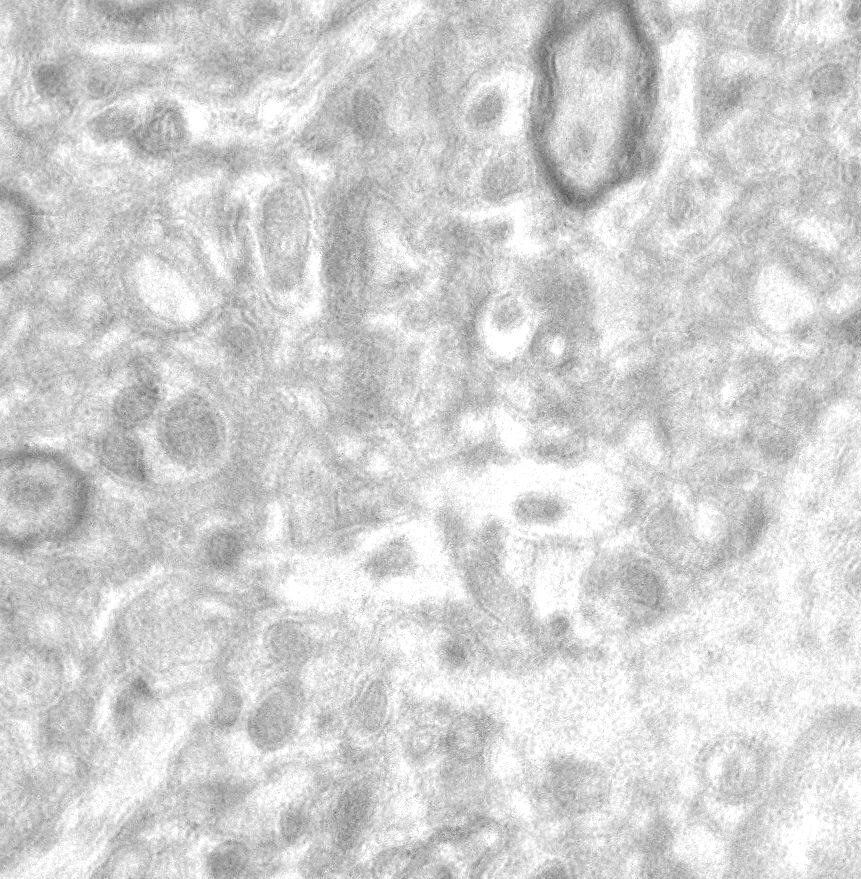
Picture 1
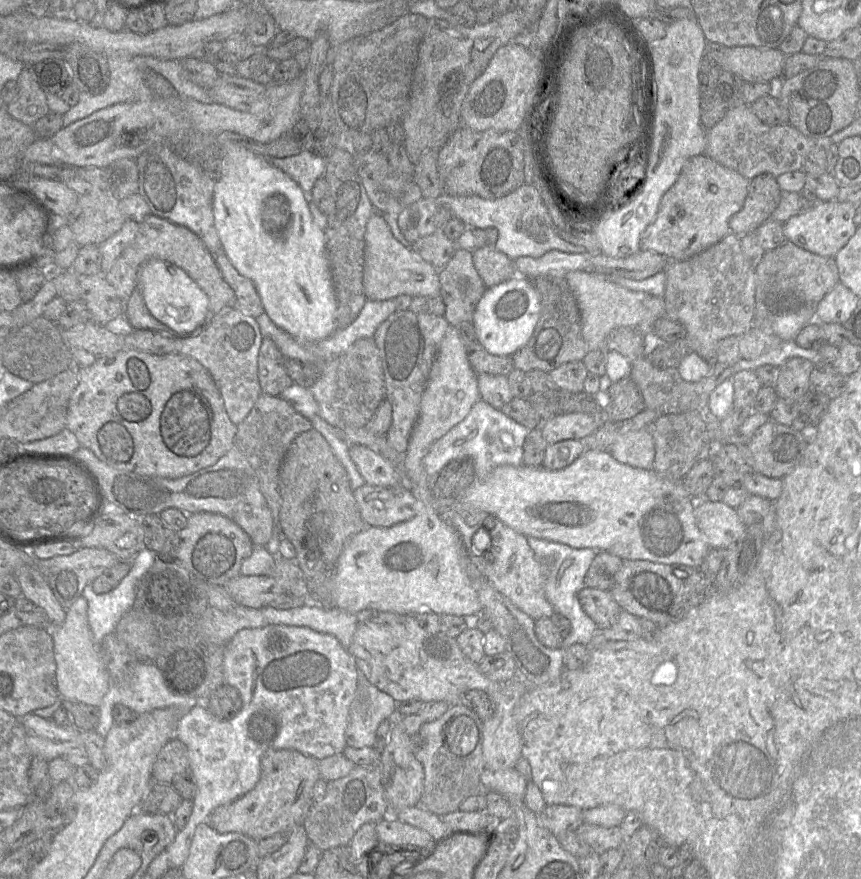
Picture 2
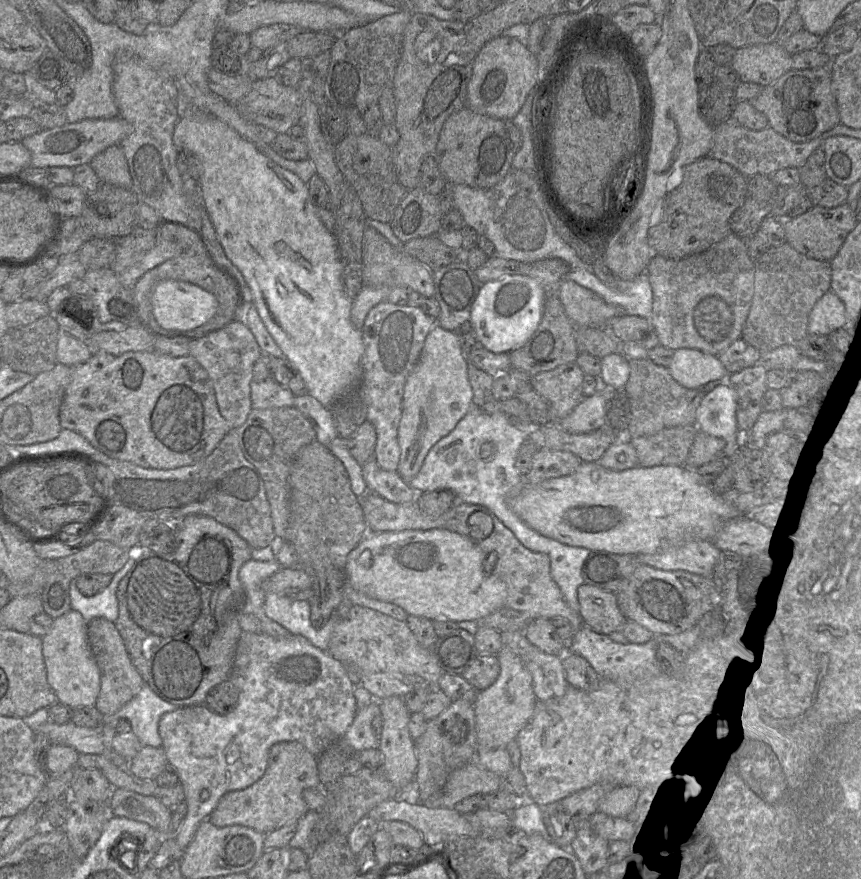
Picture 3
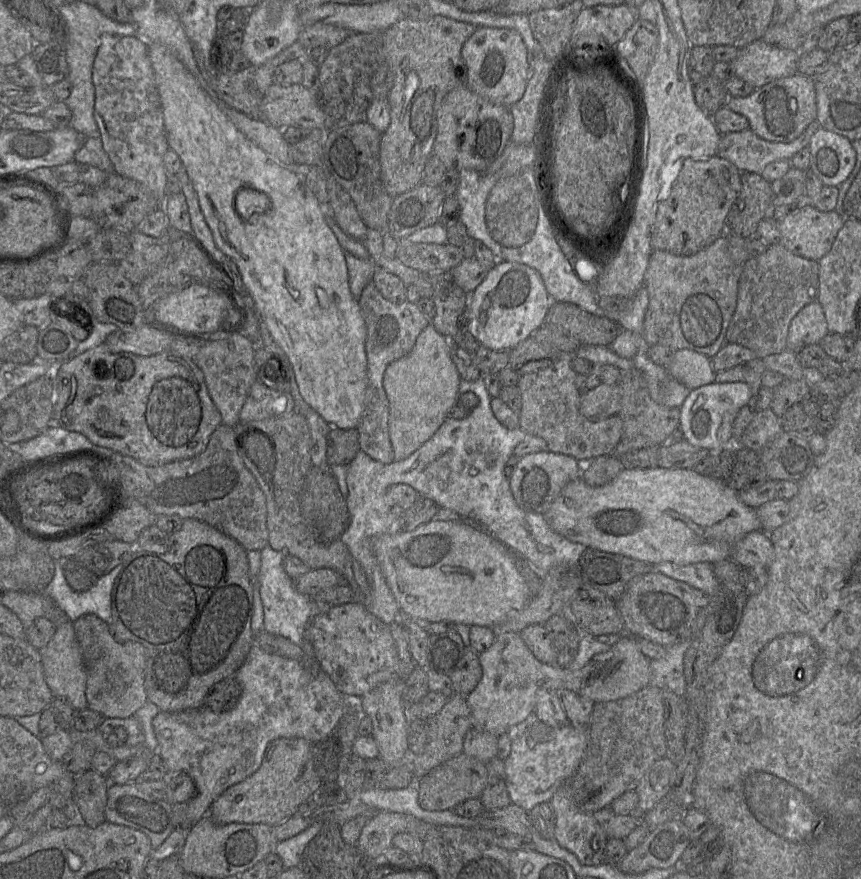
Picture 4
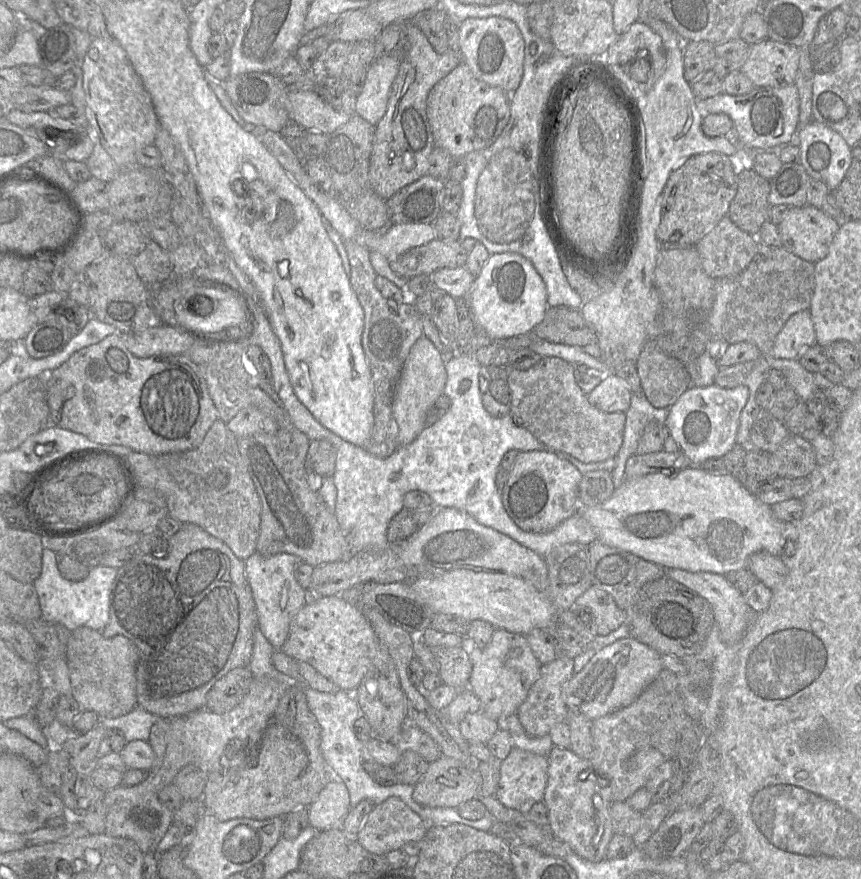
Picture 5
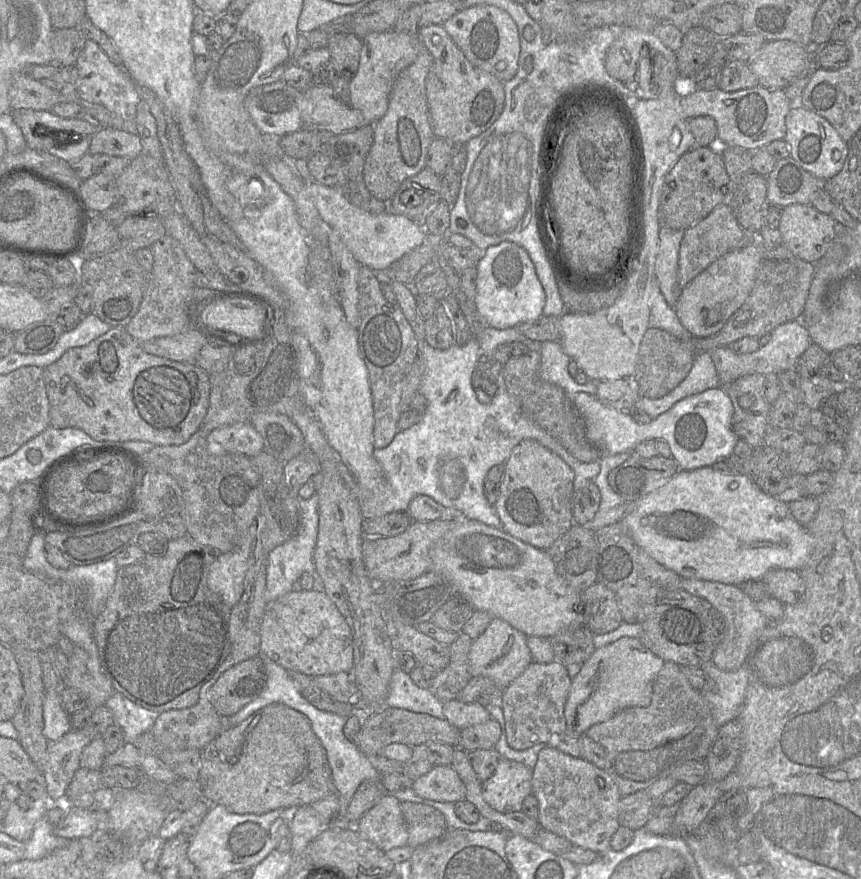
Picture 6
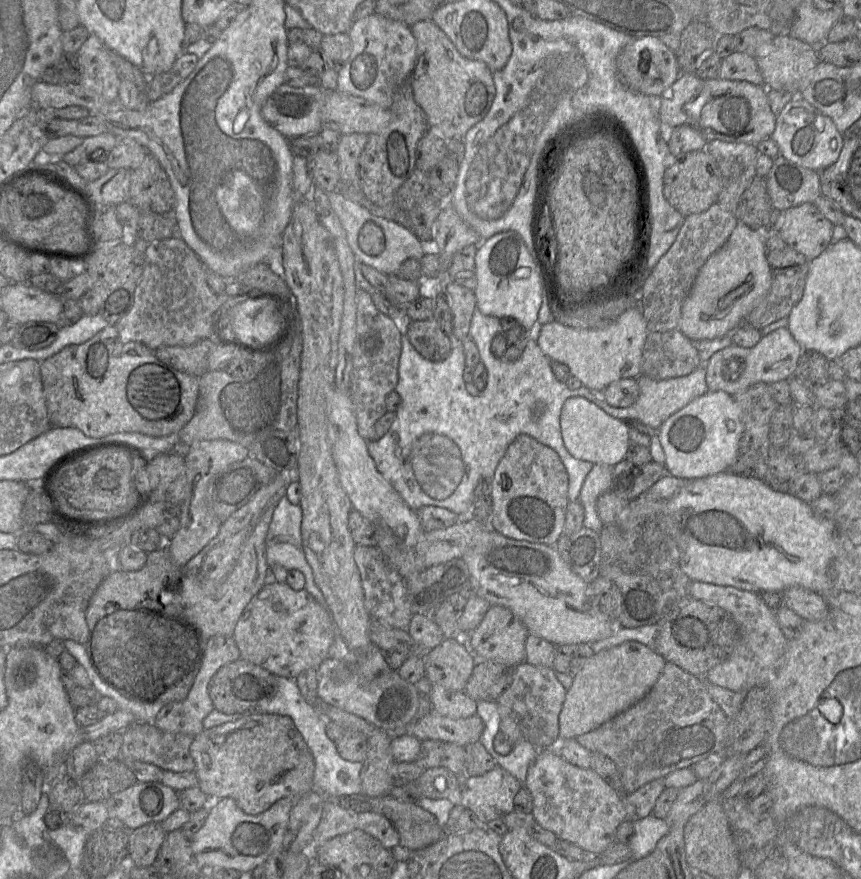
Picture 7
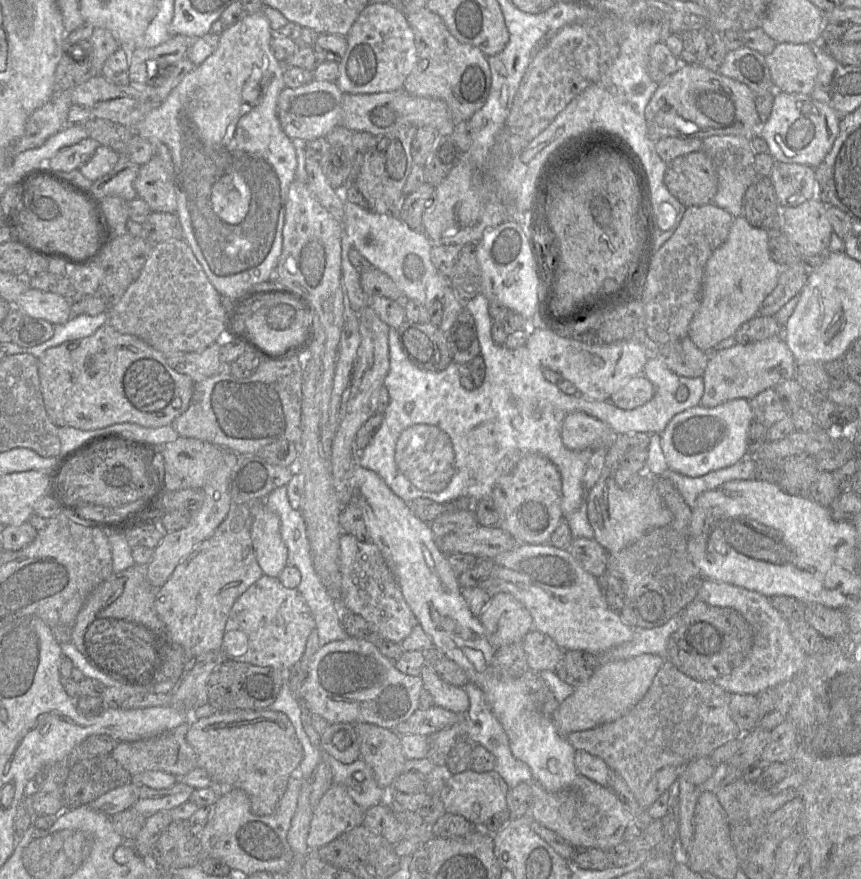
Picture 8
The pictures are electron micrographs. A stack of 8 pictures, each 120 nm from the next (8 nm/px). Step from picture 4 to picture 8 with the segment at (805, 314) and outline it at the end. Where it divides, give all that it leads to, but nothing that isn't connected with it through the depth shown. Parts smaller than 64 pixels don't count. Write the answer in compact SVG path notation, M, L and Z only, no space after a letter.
M782 336L751 342L735 344L709 355L703 374L704 392L700 405L714 408L735 399L751 400L759 393L778 383L793 379L796 361Z

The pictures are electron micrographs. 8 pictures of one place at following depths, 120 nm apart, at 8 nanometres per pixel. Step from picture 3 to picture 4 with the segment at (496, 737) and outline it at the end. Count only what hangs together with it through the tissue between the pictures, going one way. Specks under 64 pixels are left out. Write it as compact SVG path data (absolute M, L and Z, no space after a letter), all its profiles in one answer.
M498 632L492 646L479 653L482 677L466 697L473 727L499 736L527 723L534 715L541 690L571 690L595 703L626 698L650 685L650 659L641 651L637 638L624 634L611 648L596 654L579 670L562 669L538 660L520 633Z

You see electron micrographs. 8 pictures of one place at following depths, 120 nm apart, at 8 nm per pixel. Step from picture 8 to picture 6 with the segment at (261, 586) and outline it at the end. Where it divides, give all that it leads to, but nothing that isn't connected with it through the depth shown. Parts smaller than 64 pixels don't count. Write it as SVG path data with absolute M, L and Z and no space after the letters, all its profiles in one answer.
M290 591L266 604L261 624L261 654L286 670L325 676L353 669L353 635L337 606L324 592Z

